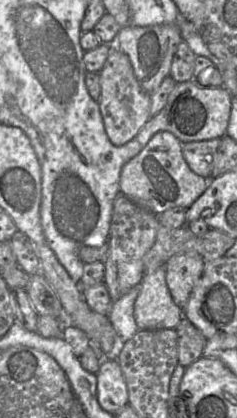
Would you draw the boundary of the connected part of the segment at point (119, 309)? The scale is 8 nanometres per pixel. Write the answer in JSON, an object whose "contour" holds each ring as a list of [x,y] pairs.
{"contour":[[[140,284],[132,287],[120,299],[113,302],[108,312],[109,320],[122,342],[127,341],[139,330],[134,319],[134,304],[140,291]]]}

